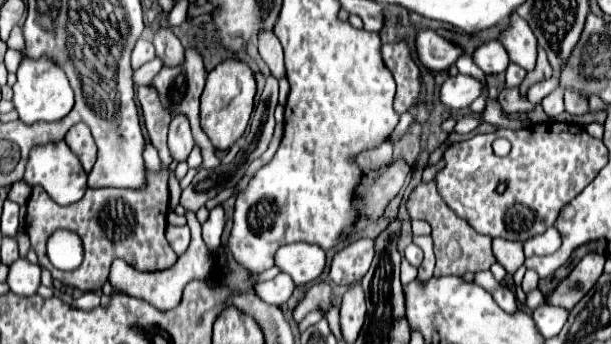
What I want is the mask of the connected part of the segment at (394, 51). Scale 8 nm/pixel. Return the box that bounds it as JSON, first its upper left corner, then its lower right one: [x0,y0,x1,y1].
[381,42,421,114]

